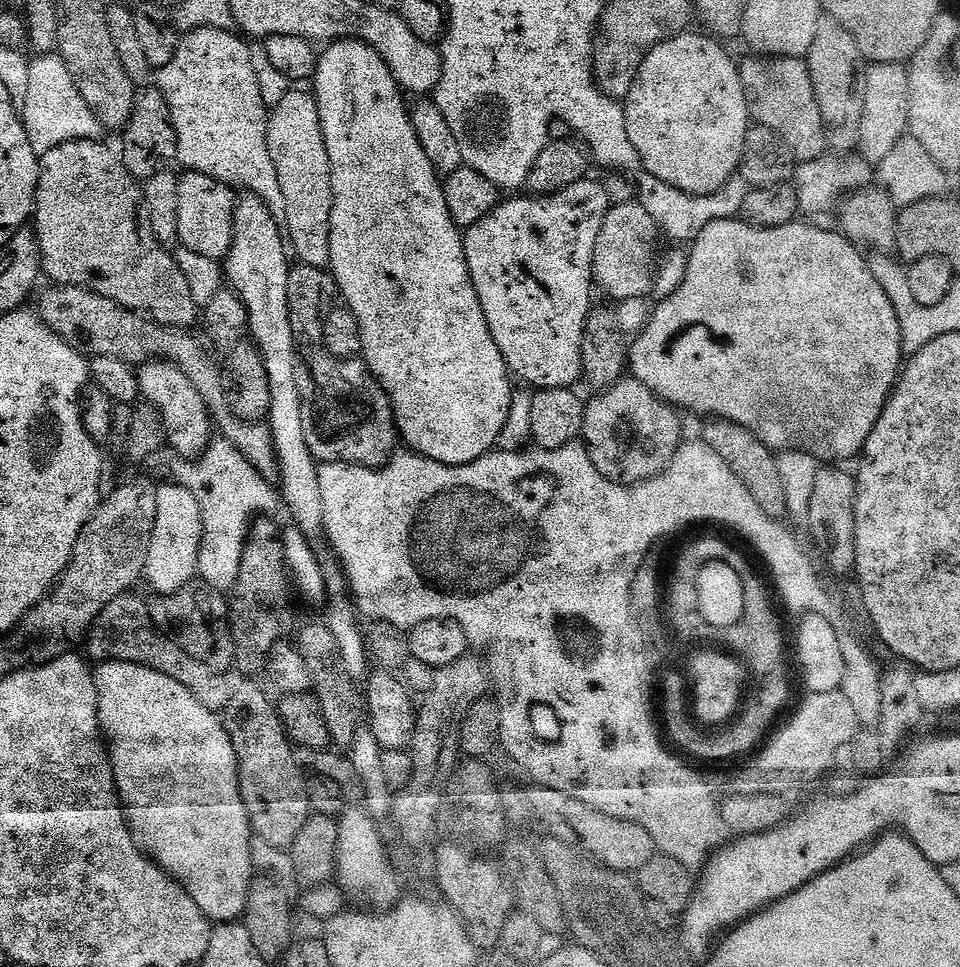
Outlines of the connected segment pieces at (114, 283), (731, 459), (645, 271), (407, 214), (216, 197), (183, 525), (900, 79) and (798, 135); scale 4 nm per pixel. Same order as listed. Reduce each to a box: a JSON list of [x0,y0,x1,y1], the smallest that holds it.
[[34,140,198,330],[702,418,786,518],[592,203,660,300],[314,40,514,464],[178,171,237,261],[144,482,202,596],[858,64,909,166],[740,55,829,162]]

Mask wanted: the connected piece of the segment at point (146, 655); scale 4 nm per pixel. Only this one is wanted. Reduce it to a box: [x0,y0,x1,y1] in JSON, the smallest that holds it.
[87,594,230,714]

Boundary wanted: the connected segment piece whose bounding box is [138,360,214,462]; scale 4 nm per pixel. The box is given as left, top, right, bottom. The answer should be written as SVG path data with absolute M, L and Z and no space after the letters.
M154 360L139 365L138 375L140 396L156 407L164 427L167 447L169 449L172 447L185 461L195 460L207 450L214 436L214 424L210 419L208 405L198 394L196 387L188 381L186 374L182 374L180 368L163 360Z

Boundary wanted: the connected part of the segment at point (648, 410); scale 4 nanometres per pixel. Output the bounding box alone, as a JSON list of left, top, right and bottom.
[582,379,682,485]

